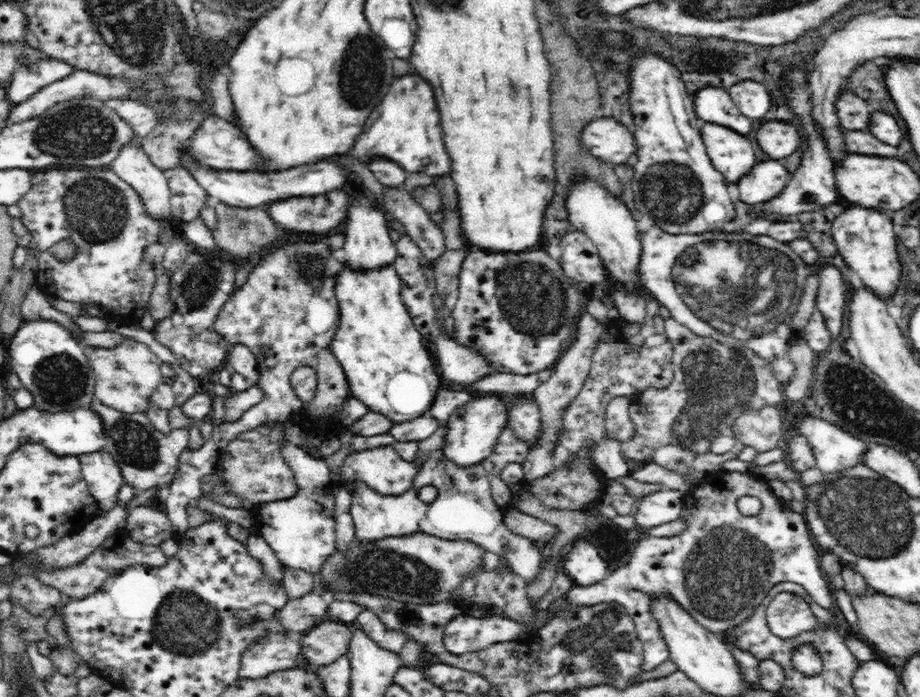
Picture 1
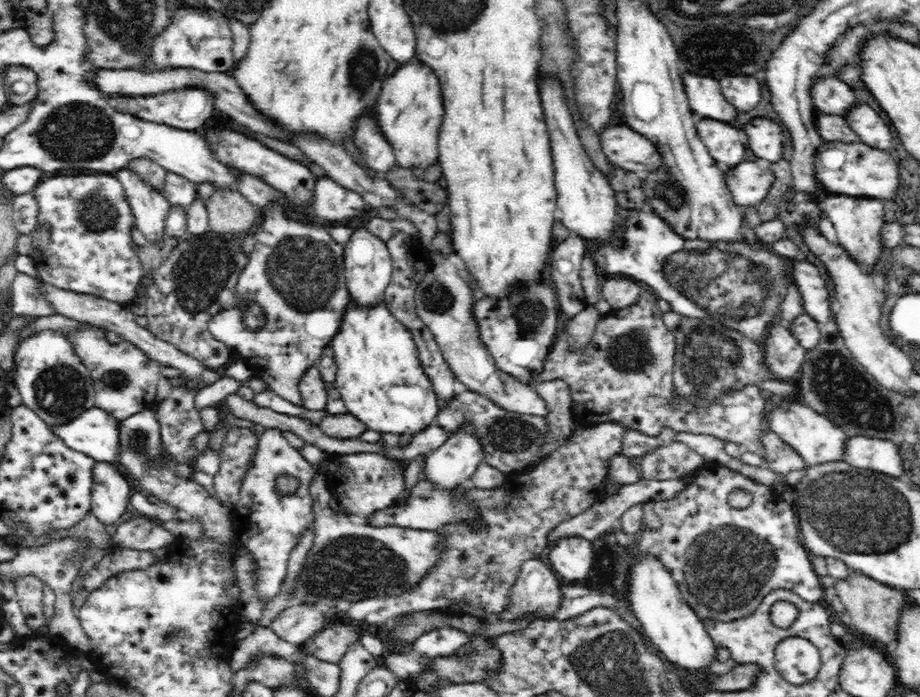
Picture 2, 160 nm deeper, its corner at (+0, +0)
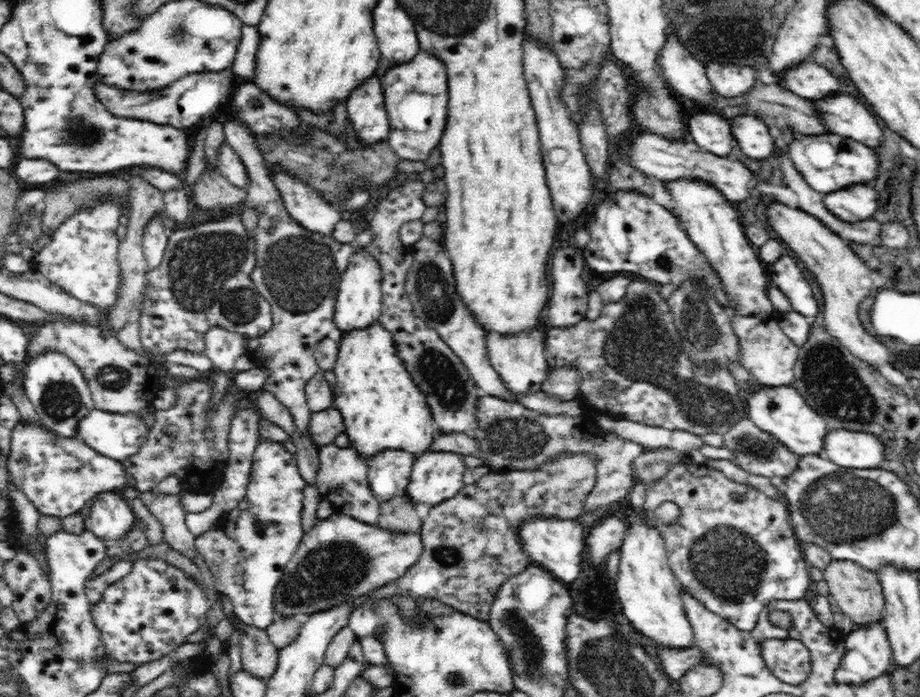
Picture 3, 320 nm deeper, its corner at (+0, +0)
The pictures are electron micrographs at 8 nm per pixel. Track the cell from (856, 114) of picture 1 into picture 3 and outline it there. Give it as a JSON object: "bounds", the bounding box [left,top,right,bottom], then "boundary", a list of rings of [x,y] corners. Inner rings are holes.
{"bounds":[783,58,840,101],"boundary":[[[808,58],[786,70],[783,83],[794,95],[810,101],[836,95],[840,88],[838,80],[824,66]]]}

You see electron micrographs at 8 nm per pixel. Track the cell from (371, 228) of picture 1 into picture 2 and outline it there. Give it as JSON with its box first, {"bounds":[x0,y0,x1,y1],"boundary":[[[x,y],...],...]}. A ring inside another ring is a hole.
{"bounds":[344,228,393,306],"boundary":[[[360,228],[352,233],[350,240],[344,247],[344,276],[348,285],[348,296],[354,302],[360,302],[364,306],[377,305],[384,298],[384,293],[391,279],[393,264],[390,261],[390,253],[386,243],[378,239],[368,230]]]}

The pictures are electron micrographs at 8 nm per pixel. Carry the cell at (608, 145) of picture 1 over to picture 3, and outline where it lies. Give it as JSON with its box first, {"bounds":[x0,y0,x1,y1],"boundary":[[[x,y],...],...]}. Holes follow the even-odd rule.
{"bounds":[630,133,752,200],"boundary":[[[640,133],[630,146],[630,164],[646,176],[654,176],[665,180],[680,180],[682,177],[698,178],[707,185],[713,185],[728,200],[746,200],[750,192],[746,190],[746,182],[752,178],[752,172],[741,161],[733,156],[712,155],[710,151],[702,151],[692,140],[686,143],[671,143],[651,133]]]}

